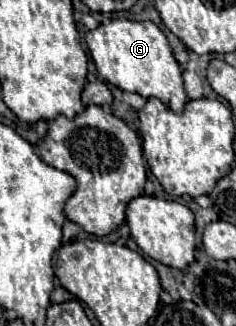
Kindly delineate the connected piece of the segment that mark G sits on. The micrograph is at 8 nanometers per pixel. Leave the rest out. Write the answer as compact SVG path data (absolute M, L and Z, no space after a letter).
M128 19L104 21L94 31L86 33L86 43L98 73L108 83L120 87L122 91L138 93L142 97L158 97L176 113L184 111L188 95L182 87L182 71L178 61L174 59L166 35L158 29L156 23L152 21L138 23Z

